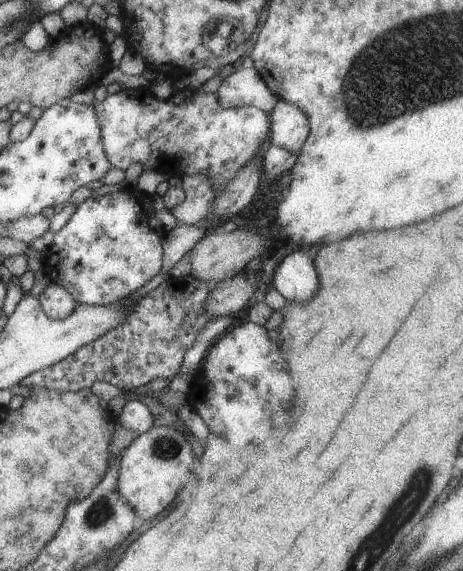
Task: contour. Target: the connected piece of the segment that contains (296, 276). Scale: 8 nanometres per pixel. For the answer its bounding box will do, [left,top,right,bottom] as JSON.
[273,250,318,302]

